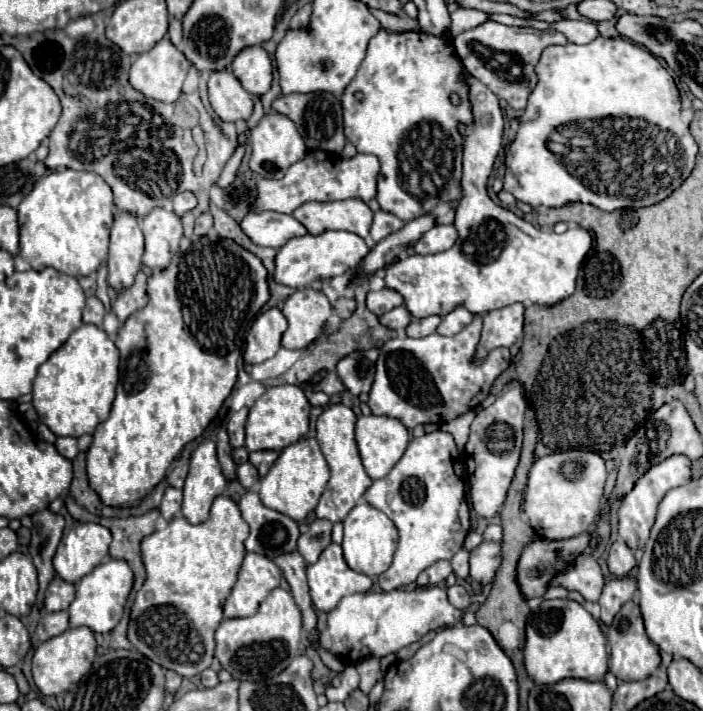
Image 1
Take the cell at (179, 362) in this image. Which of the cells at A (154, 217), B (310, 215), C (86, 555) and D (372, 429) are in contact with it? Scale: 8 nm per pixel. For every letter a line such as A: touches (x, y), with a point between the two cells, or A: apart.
A: touches (169, 263)
B: apart
C: apart
D: apart

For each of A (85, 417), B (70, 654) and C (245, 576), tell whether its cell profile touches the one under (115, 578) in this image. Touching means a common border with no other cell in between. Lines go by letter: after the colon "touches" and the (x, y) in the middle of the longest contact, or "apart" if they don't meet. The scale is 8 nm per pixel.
A: apart
B: touches (86, 626)
C: apart

